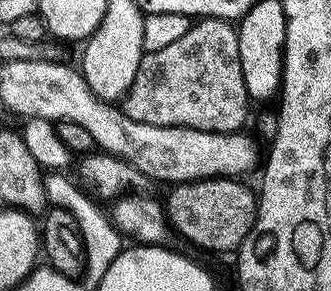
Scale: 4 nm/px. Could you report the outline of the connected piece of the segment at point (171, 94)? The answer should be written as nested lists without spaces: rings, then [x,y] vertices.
[[[207,18],[198,21],[183,40],[161,52],[146,53],[123,111],[139,124],[235,134],[246,129],[249,102],[251,88],[244,82],[238,31],[228,22]]]

